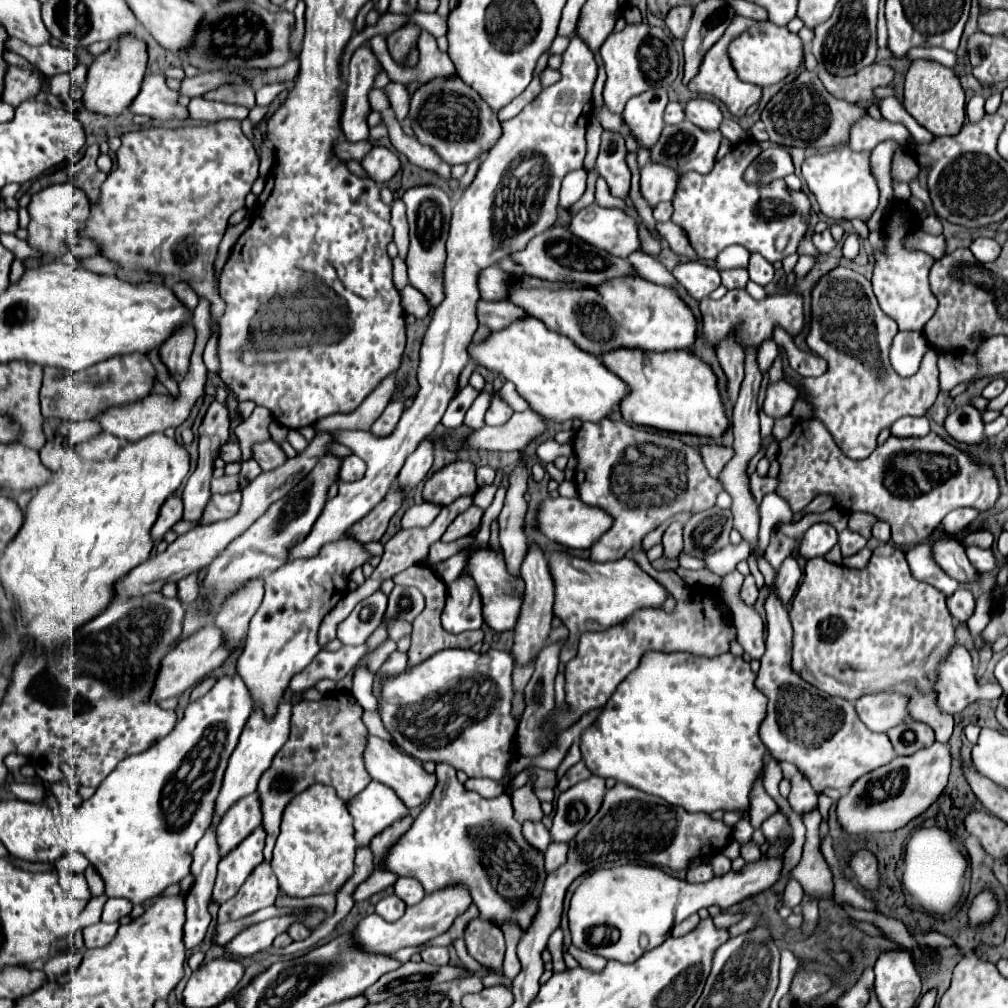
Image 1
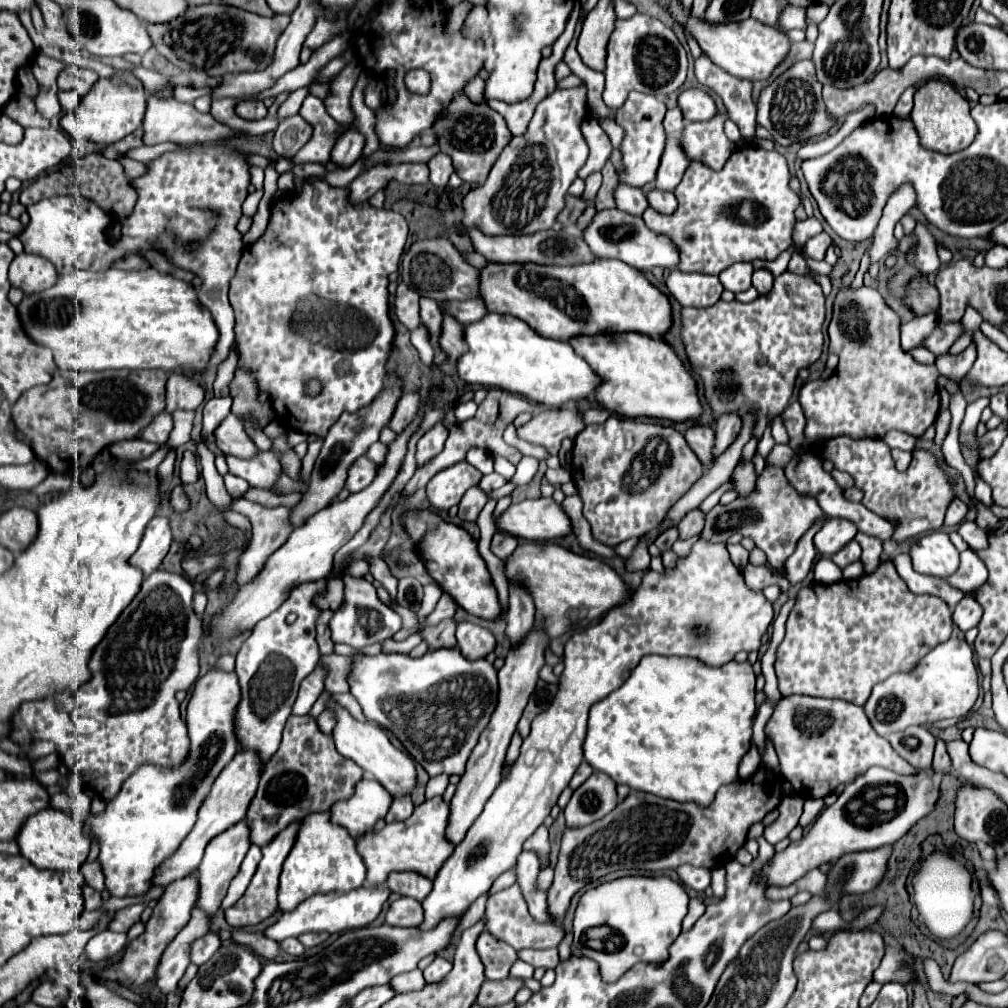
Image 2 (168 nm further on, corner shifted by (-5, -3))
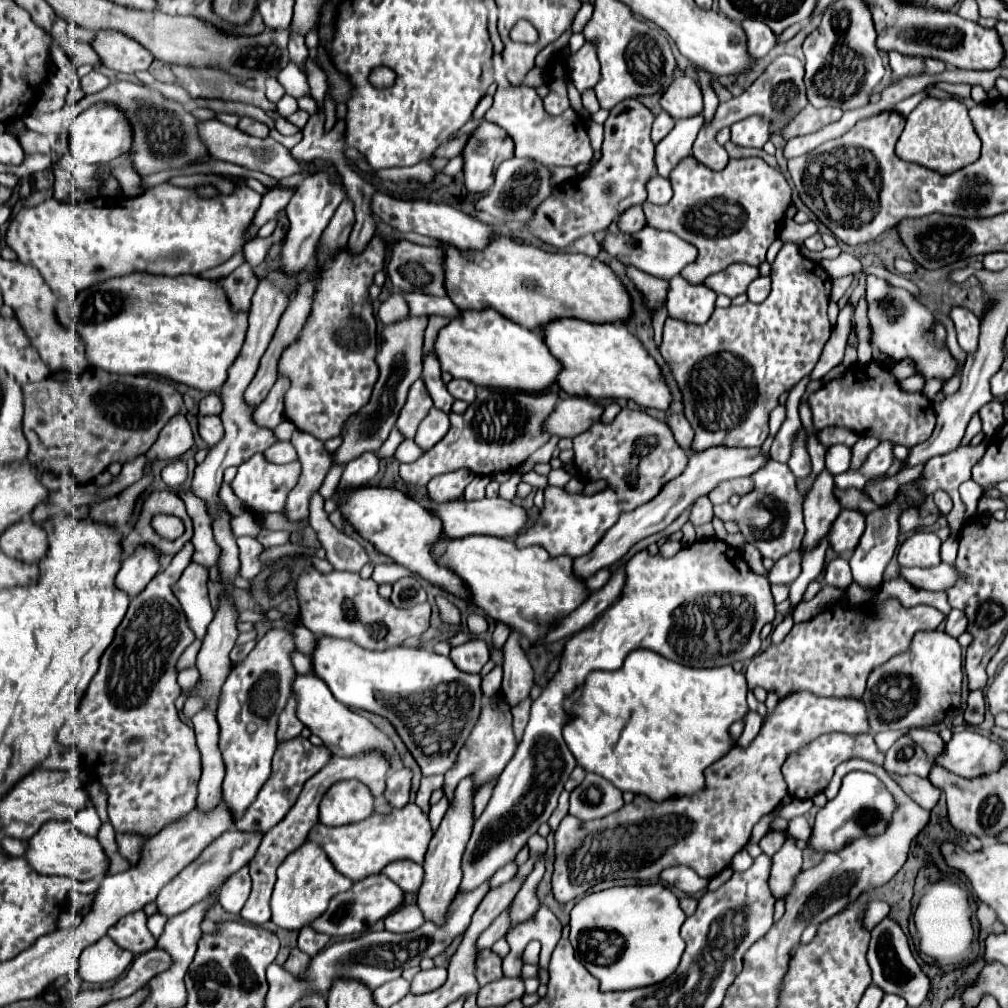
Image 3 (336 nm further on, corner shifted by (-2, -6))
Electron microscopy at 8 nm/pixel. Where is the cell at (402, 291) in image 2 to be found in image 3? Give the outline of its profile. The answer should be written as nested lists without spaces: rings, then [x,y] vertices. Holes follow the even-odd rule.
[[[392,293],[388,301],[384,301],[378,309],[378,319],[384,323],[384,325],[390,325],[390,323],[396,323],[400,319],[408,317],[408,307],[406,307],[406,301],[398,295],[398,293]]]

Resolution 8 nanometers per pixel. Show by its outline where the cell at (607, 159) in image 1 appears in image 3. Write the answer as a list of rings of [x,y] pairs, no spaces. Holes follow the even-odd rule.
[[[640,205],[624,211],[622,217],[618,219],[618,229],[620,229],[622,233],[628,233],[628,235],[630,235],[630,233],[634,233],[634,231],[640,231],[642,227],[646,227],[646,219],[644,219],[644,215],[642,215],[642,207],[640,207]]]

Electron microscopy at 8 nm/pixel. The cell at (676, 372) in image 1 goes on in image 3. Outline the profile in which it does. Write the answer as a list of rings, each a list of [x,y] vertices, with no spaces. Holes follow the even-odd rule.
[[[558,319],[558,323],[550,323],[550,327],[542,327],[540,335],[548,345],[550,353],[562,363],[562,371],[558,373],[558,385],[568,395],[590,397],[594,401],[630,399],[636,401],[640,407],[654,407],[654,409],[670,407],[672,393],[662,379],[660,367],[646,353],[642,343],[628,331],[624,323],[616,325],[616,323],[586,323],[584,319]]]

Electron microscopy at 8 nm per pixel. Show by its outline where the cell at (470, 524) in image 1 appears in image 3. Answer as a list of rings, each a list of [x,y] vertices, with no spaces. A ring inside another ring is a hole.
[[[476,475],[474,479],[472,479],[472,483],[466,487],[466,491],[464,491],[464,499],[466,501],[474,501],[474,499],[484,499],[484,487],[490,483],[490,477],[480,477],[480,475]]]

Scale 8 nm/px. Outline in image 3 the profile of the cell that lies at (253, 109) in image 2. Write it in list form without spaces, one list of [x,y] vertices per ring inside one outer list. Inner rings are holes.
[[[242,117],[240,123],[238,123],[238,129],[248,133],[248,135],[252,135],[252,137],[260,137],[260,139],[268,137],[268,127],[258,123],[258,121],[254,121],[254,119],[250,119],[250,117]]]

